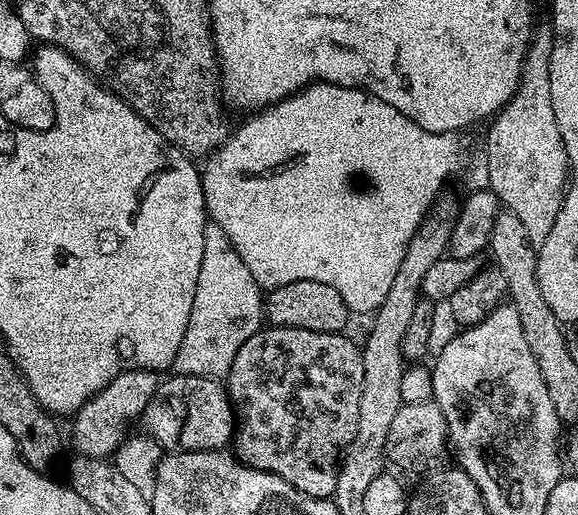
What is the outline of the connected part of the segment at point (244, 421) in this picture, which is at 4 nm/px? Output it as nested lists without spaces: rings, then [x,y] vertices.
[[[268,325],[259,329],[249,340],[245,340],[233,359],[232,368],[225,377],[225,385],[229,391],[232,403],[237,404],[238,413],[241,415],[241,428],[236,429],[233,435],[233,453],[239,461],[246,466],[255,466],[265,472],[273,472],[284,478],[293,488],[301,493],[308,494],[311,498],[331,498],[337,488],[339,464],[347,445],[357,436],[357,420],[361,416],[361,388],[365,380],[363,367],[363,351],[346,338],[346,333],[313,332],[305,328],[289,328],[288,326]]]

